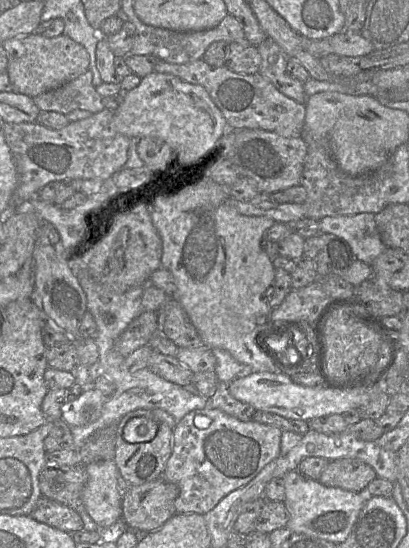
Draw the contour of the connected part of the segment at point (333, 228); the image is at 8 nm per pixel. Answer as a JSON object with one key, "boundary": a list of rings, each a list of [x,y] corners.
{"boundary":[[[359,213],[319,220],[319,233],[330,233],[345,240],[351,248],[354,260],[371,266],[386,249],[377,229],[375,214]]]}

